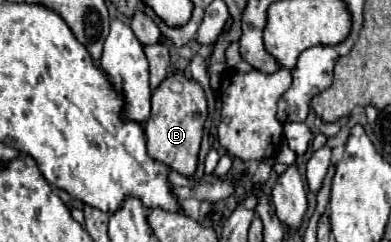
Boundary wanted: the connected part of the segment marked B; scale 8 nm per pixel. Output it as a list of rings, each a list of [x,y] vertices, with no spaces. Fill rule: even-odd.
[[[181,71],[169,75],[169,79],[165,79],[153,91],[151,97],[151,117],[145,125],[147,153],[155,161],[175,169],[185,177],[195,175],[205,119],[207,119],[207,101],[201,85],[193,79],[187,79]]]

